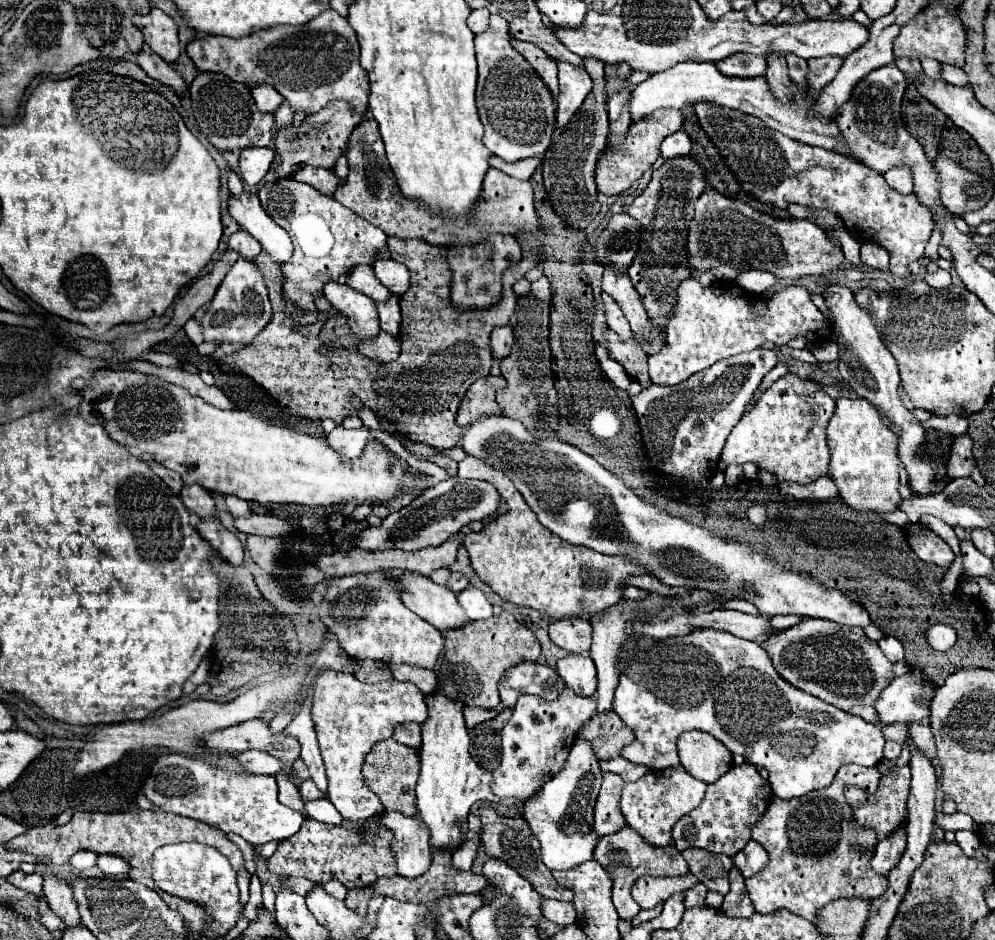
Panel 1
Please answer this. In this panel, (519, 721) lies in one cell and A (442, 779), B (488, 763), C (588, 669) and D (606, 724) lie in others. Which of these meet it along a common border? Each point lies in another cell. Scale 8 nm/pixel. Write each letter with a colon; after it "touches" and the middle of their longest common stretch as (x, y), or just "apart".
A: touches (491, 788)
B: touches (500, 739)
C: touches (577, 693)
D: touches (583, 724)

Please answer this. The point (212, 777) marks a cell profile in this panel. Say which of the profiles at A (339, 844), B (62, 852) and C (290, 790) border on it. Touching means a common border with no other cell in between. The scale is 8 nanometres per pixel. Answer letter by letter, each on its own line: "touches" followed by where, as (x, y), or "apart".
A: touches (295, 833)
B: touches (191, 818)
C: touches (284, 804)

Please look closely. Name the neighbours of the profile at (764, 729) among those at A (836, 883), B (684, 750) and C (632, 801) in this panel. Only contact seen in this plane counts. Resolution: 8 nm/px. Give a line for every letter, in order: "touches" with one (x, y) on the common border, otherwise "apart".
A: touches (831, 781)
B: touches (705, 732)
C: touches (664, 768)

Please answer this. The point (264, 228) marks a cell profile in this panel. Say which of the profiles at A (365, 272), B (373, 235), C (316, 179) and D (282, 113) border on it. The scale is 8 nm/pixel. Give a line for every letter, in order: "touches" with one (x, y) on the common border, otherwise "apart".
A: apart
B: touches (279, 226)
C: apart
D: apart

